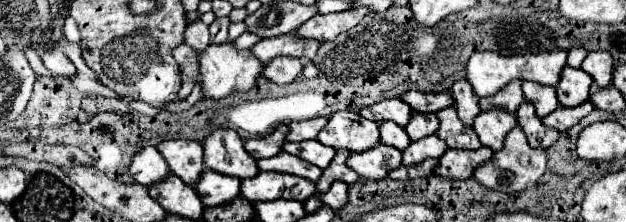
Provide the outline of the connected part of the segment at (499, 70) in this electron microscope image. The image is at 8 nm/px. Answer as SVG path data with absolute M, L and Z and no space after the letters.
M482 51L482 53L474 53L468 59L466 79L468 79L468 83L472 83L472 89L478 97L490 97L514 79L534 81L540 85L554 87L554 85L558 85L558 79L560 79L560 73L564 67L566 67L566 51L550 51L550 53L538 53L538 55L528 53L528 55L514 55L514 57L504 57L500 53Z

